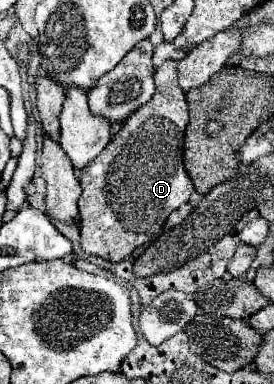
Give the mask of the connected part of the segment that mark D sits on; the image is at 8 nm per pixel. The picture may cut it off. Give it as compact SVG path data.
M176 60L164 62L154 80L158 84L152 100L136 110L120 128L120 132L110 140L104 152L92 160L80 178L82 196L78 200L80 208L80 234L82 234L82 248L88 256L100 256L108 262L120 262L128 258L134 248L144 246L152 236L156 236L166 218L172 210L180 208L188 202L190 194L194 192L194 184L184 168L184 130L188 126L188 102L186 94L176 80Z

